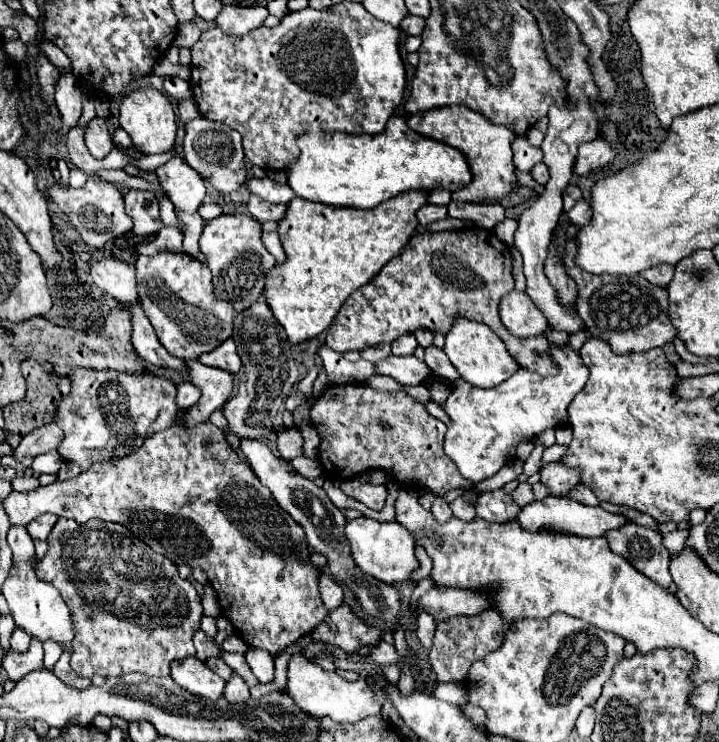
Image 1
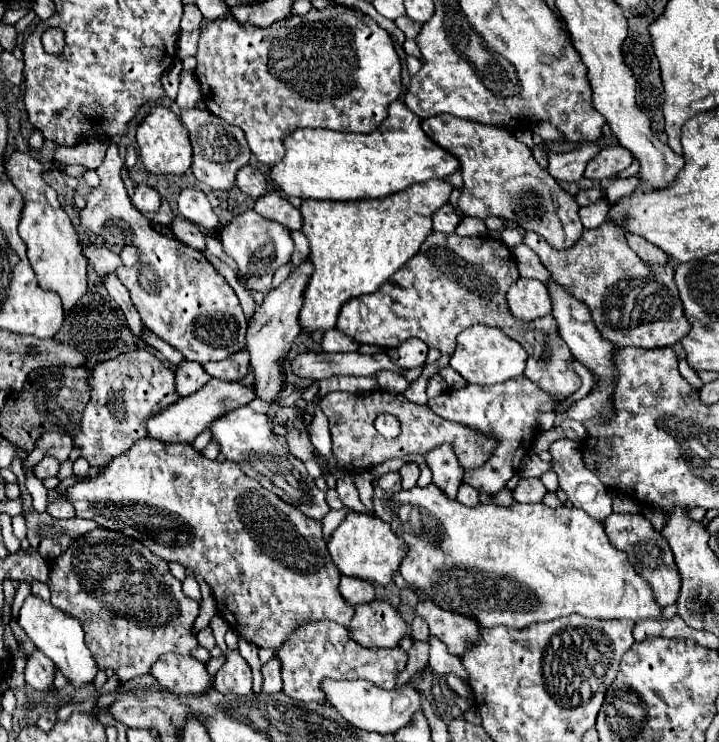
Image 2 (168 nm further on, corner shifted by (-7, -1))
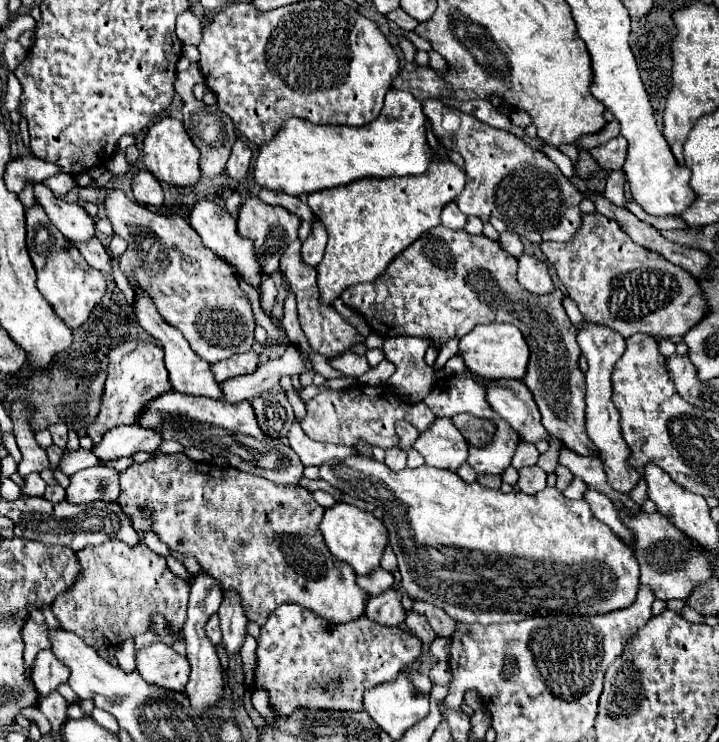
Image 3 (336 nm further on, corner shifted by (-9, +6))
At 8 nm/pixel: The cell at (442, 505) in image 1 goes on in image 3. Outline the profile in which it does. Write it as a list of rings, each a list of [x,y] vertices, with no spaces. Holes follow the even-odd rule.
[[[436,418],[436,424],[422,432],[412,444],[428,466],[458,472],[468,460],[468,444],[450,418]]]

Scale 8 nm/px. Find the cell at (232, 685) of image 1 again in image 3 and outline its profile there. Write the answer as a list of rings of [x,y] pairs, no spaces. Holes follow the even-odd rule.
[[[226,592],[222,606],[218,610],[220,616],[220,630],[222,630],[222,644],[226,646],[228,654],[238,656],[244,638],[246,638],[246,616],[240,608],[240,598],[236,592]]]

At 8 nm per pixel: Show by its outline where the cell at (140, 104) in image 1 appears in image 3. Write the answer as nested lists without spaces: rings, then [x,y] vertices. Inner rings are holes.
[[[162,118],[154,126],[148,128],[146,138],[144,138],[144,164],[146,170],[152,172],[160,182],[168,182],[172,186],[192,186],[200,178],[200,168],[198,168],[198,158],[200,152],[192,144],[182,120],[178,118]]]

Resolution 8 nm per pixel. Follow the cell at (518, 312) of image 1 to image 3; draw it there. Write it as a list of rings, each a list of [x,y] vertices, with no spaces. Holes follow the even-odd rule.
[[[524,254],[520,260],[520,268],[518,268],[518,284],[528,290],[530,294],[542,296],[554,290],[552,278],[548,274],[548,266],[544,262],[540,262],[534,256]]]

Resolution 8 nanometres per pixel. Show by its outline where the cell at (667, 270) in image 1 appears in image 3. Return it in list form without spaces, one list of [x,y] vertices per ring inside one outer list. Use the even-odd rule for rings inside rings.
[[[610,172],[608,180],[606,180],[606,190],[604,190],[604,196],[616,204],[618,208],[626,208],[626,198],[624,198],[624,172]]]

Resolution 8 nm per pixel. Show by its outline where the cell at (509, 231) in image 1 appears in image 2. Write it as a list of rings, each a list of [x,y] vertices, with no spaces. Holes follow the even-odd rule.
[[[606,219],[596,229],[584,229],[580,241],[570,251],[554,251],[532,231],[524,235],[524,245],[538,253],[558,285],[568,287],[574,299],[582,299],[590,307],[598,331],[618,347],[670,347],[690,331],[692,325],[684,315],[674,283],[674,267],[670,263],[666,267],[646,267],[628,247],[622,227],[614,221]]]

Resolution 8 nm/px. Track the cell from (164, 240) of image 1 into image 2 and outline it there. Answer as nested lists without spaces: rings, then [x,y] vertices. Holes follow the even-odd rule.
[[[132,245],[122,247],[122,251],[120,251],[120,259],[122,259],[122,263],[124,263],[126,267],[130,267],[130,265],[138,263],[138,249],[136,249],[136,247],[132,247]]]

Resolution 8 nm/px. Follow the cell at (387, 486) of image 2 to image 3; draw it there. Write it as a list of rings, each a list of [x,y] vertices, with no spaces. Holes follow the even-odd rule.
[[[392,448],[386,450],[386,460],[384,464],[392,470],[392,472],[400,472],[406,468],[406,452],[402,452],[400,448]]]

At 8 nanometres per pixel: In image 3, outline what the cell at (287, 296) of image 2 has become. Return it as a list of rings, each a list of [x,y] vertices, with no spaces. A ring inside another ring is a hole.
[[[316,220],[312,224],[312,234],[302,244],[302,262],[306,266],[318,266],[324,256],[324,248],[326,248],[326,232],[324,226]]]

